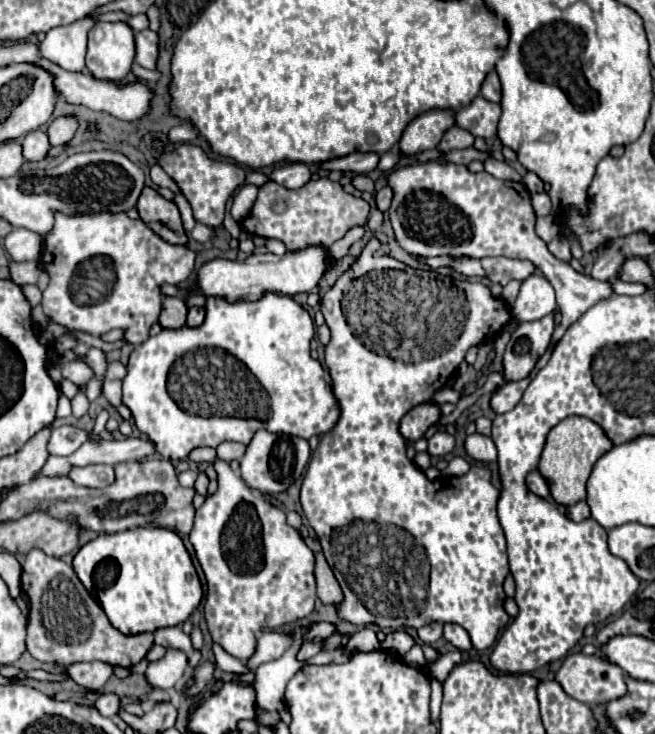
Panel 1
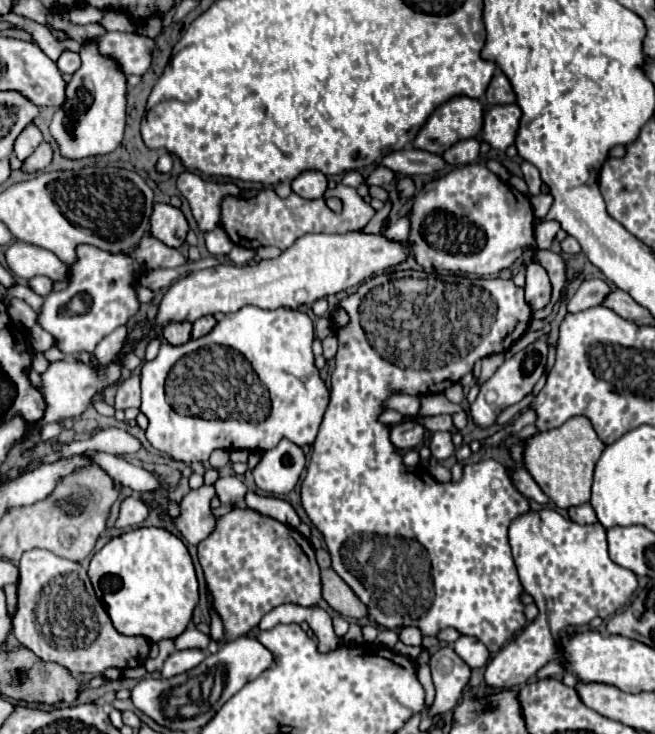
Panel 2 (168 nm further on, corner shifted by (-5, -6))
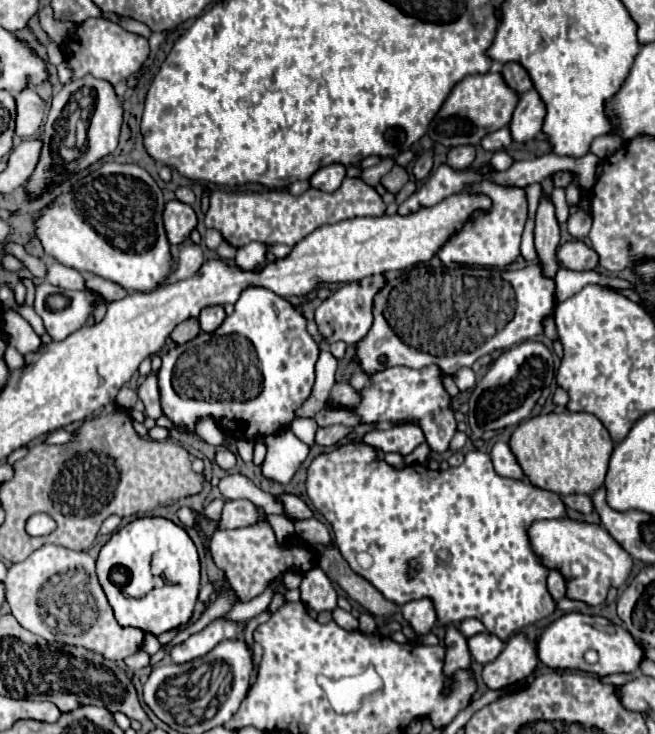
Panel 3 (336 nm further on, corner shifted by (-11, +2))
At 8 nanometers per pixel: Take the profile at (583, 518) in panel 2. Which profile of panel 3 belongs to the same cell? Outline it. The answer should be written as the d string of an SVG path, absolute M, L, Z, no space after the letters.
M571 494L571 496L565 496L563 498L565 506L577 510L577 512L583 512L583 514L591 514L595 508L593 508L593 502L591 502L591 496L583 496L583 494Z

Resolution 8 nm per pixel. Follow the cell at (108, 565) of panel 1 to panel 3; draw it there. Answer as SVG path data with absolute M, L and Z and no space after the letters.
M137 518L111 536L97 558L97 576L107 594L107 600L121 626L135 626L149 634L163 634L167 630L185 626L199 594L199 556L189 534L167 518Z

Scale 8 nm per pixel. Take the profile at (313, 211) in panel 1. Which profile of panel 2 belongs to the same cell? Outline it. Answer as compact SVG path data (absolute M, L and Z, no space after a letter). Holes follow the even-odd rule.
M337 184L335 188L327 190L325 198L319 200L305 200L297 194L289 198L279 198L273 188L259 188L257 196L243 198L243 196L225 196L225 226L221 218L221 228L225 228L227 236L233 244L243 248L261 248L261 246L277 246L279 250L287 250L297 238L309 232L327 232L327 234L345 234L353 230L363 230L365 224L373 218L375 210L357 194L355 188ZM325 198L339 198L343 202L343 210L337 214L329 210Z

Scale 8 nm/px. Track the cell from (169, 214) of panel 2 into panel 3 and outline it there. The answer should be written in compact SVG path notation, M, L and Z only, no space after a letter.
M171 200L165 204L163 210L163 224L171 244L181 244L189 238L191 230L197 226L197 216L193 208L185 202Z

